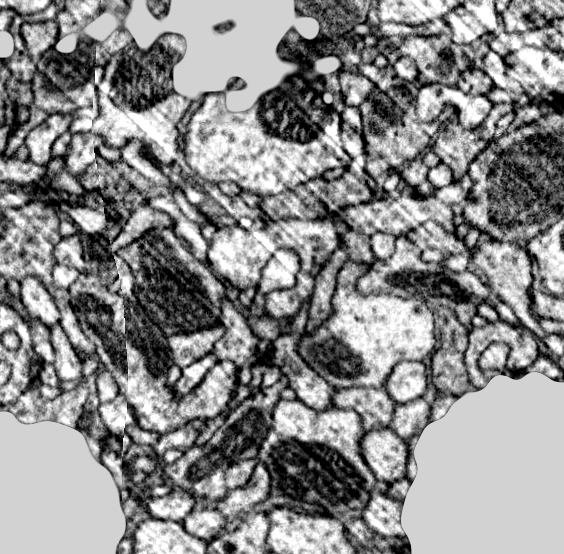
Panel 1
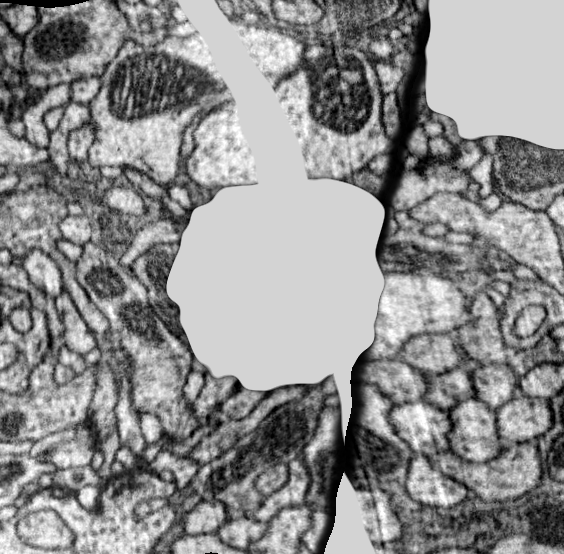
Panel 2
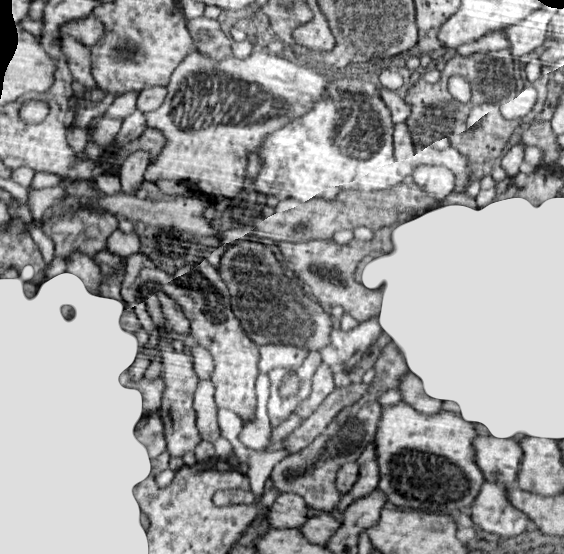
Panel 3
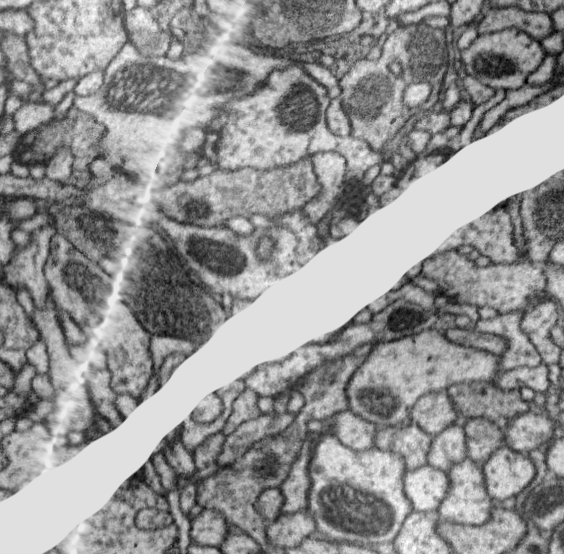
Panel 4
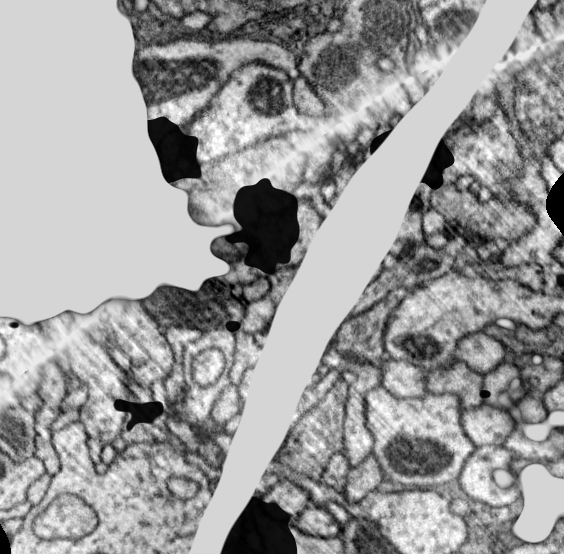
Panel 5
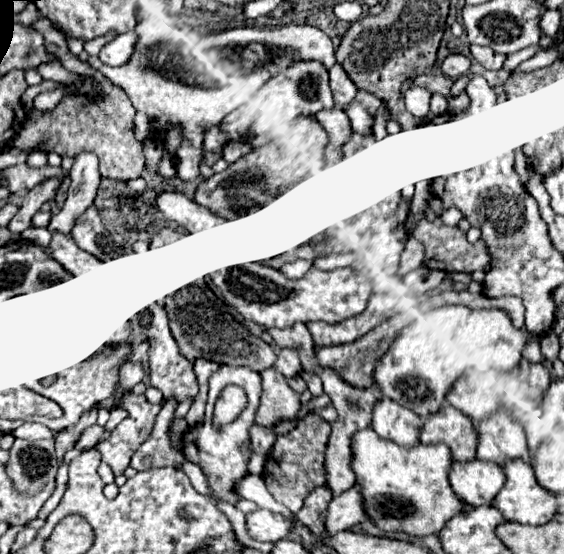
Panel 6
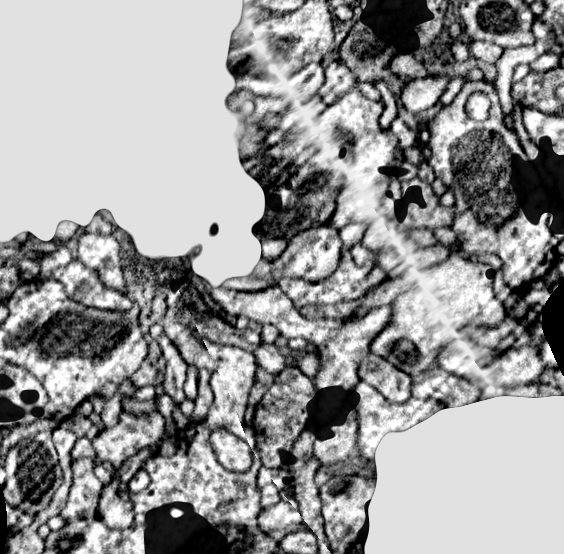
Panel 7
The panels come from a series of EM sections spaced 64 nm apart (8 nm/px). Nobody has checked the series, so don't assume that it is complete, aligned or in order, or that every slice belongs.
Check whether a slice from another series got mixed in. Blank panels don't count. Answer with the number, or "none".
none

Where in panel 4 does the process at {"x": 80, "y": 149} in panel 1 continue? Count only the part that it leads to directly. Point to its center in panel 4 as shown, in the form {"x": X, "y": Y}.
{"x": 59, "y": 168}

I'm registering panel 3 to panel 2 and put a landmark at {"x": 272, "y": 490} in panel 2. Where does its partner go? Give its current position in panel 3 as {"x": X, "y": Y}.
{"x": 342, "y": 487}

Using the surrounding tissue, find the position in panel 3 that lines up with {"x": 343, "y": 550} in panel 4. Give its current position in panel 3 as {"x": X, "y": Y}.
{"x": 420, "y": 516}

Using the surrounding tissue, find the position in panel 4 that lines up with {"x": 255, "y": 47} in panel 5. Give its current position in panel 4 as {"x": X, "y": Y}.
{"x": 302, "y": 66}

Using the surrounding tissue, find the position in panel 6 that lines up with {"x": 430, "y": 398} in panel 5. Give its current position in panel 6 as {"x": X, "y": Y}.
{"x": 414, "y": 447}

